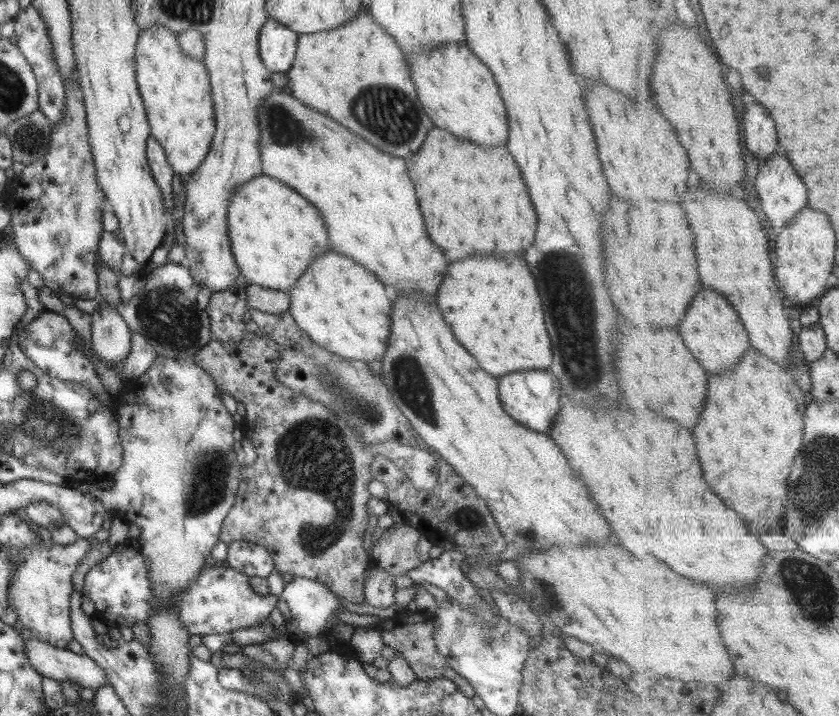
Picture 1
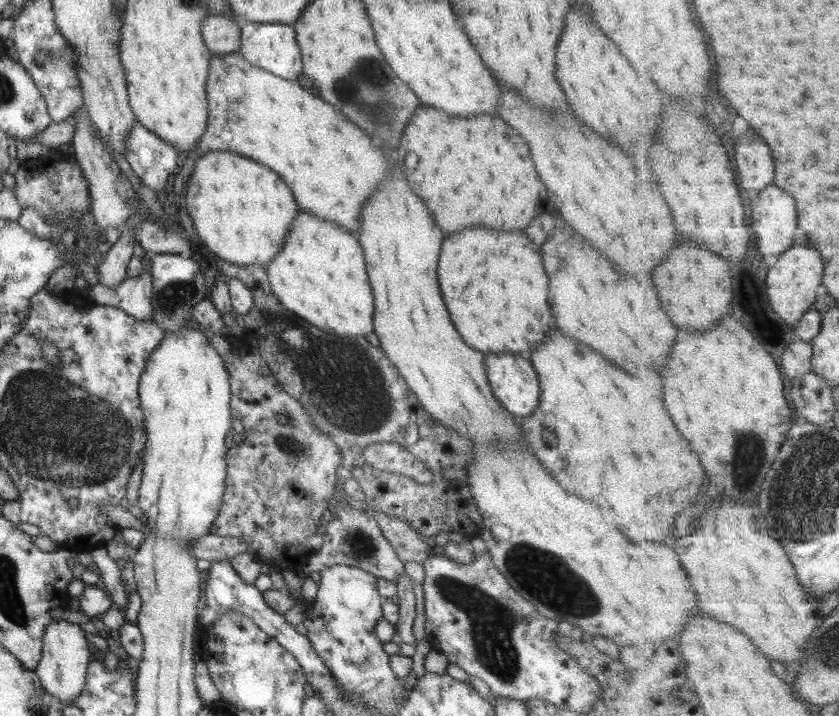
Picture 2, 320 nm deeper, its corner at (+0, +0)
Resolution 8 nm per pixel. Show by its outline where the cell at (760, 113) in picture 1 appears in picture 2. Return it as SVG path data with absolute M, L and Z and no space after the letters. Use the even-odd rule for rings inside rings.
M749 130L743 134L741 142L735 144L735 159L741 188L747 190L763 190L775 178L775 162L771 156L771 148L765 140Z

